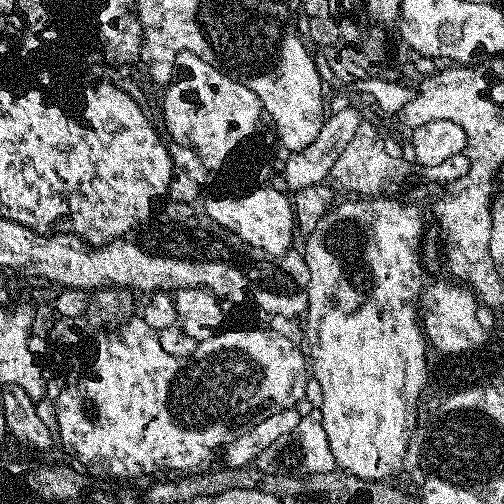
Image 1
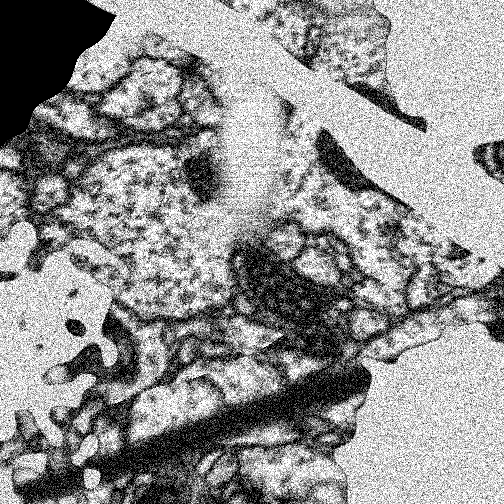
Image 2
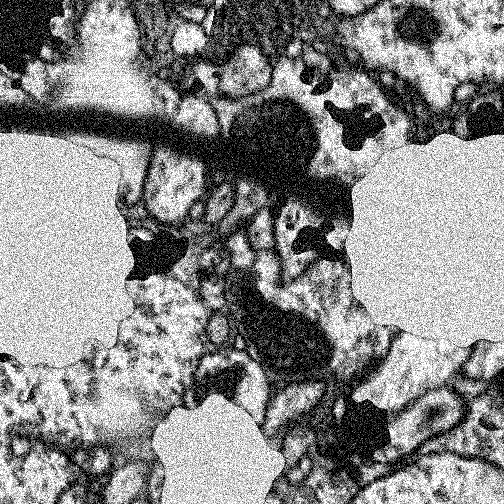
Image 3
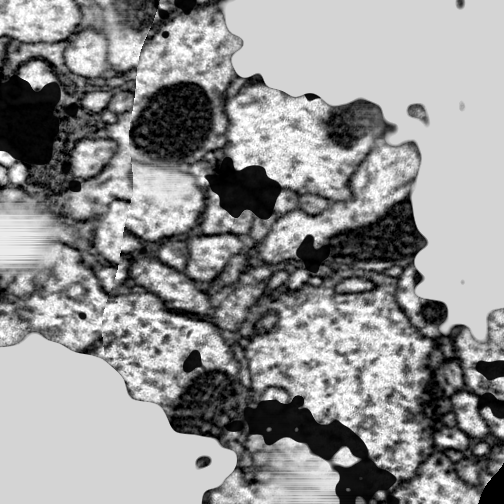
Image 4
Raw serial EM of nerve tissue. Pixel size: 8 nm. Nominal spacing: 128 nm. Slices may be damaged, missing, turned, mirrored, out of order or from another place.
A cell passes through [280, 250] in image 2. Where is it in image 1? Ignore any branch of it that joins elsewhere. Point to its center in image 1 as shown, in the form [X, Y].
[161, 315]

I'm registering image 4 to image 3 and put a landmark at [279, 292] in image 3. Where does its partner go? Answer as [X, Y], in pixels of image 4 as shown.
[373, 216]

